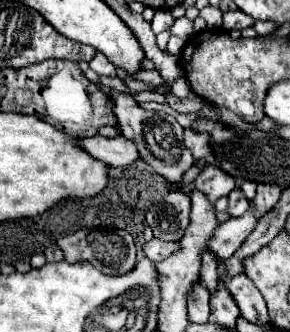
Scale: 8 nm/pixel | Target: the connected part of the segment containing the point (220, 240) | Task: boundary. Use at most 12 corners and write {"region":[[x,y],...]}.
{"region":[[252,209],[228,219],[208,239],[222,261],[244,243],[258,219]]}

